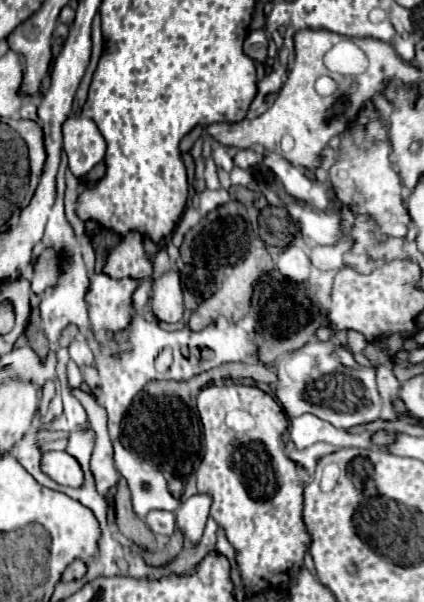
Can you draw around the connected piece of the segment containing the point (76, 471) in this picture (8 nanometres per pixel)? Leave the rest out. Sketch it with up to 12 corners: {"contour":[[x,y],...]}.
{"contour":[[65,450],[45,452],[41,468],[55,482],[79,488],[79,462]]}

